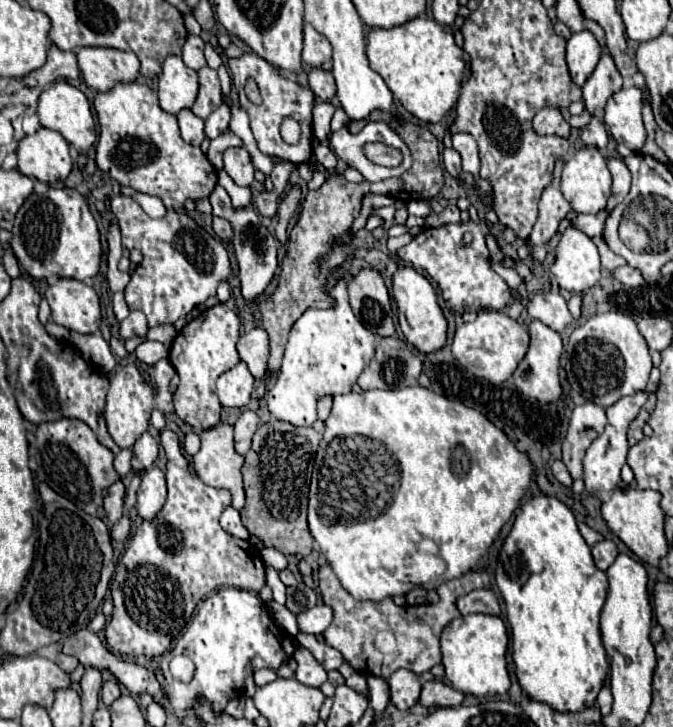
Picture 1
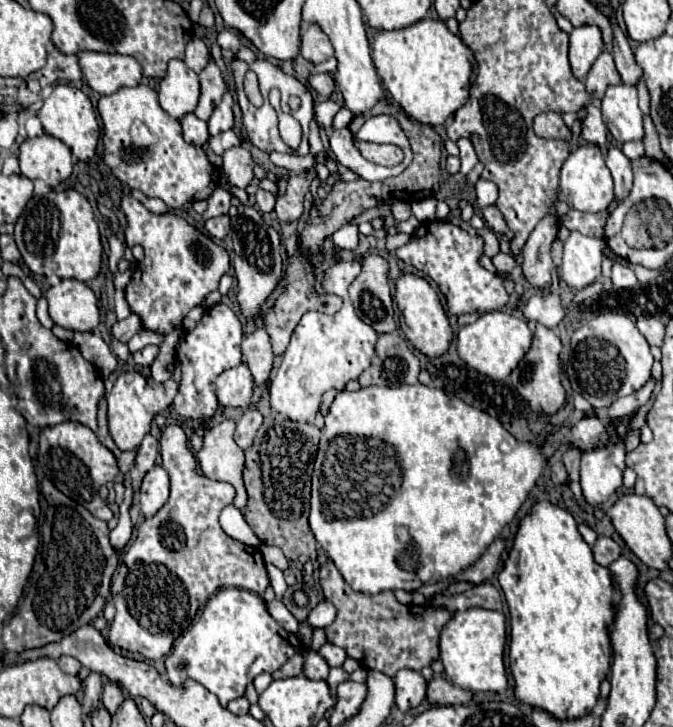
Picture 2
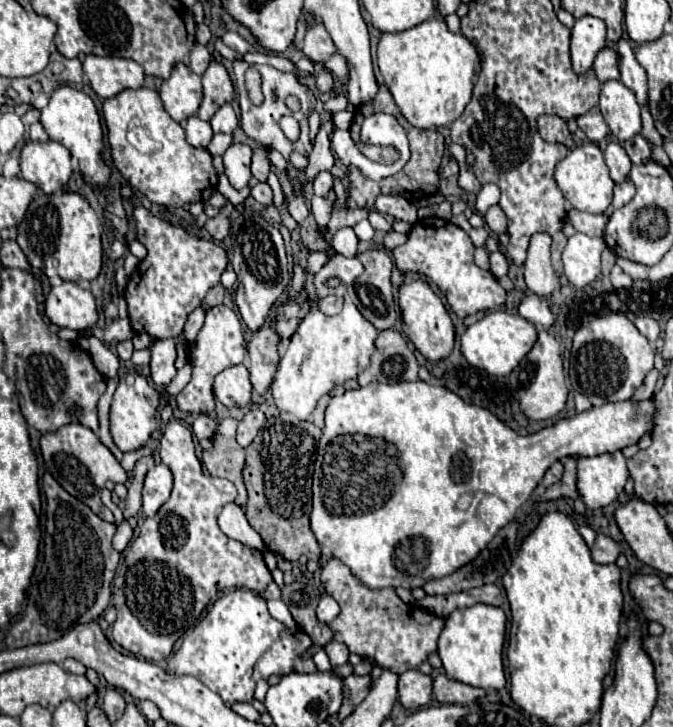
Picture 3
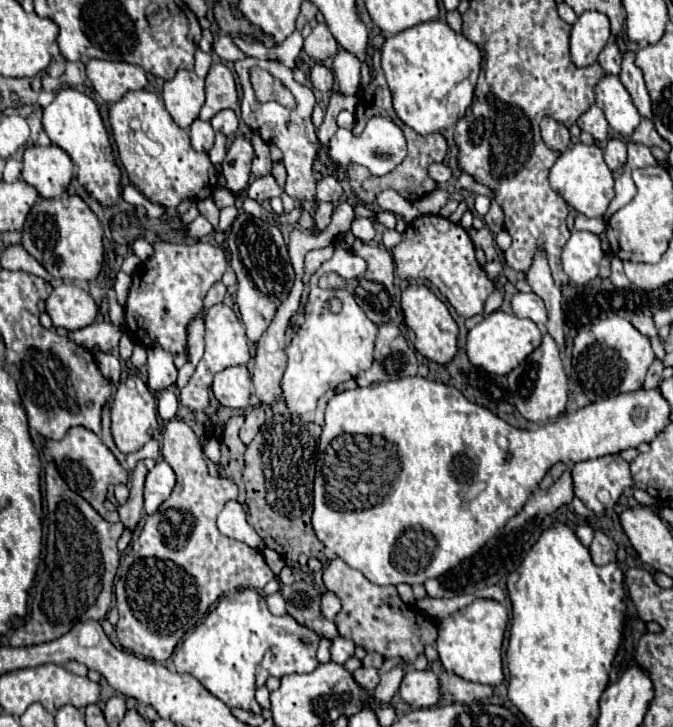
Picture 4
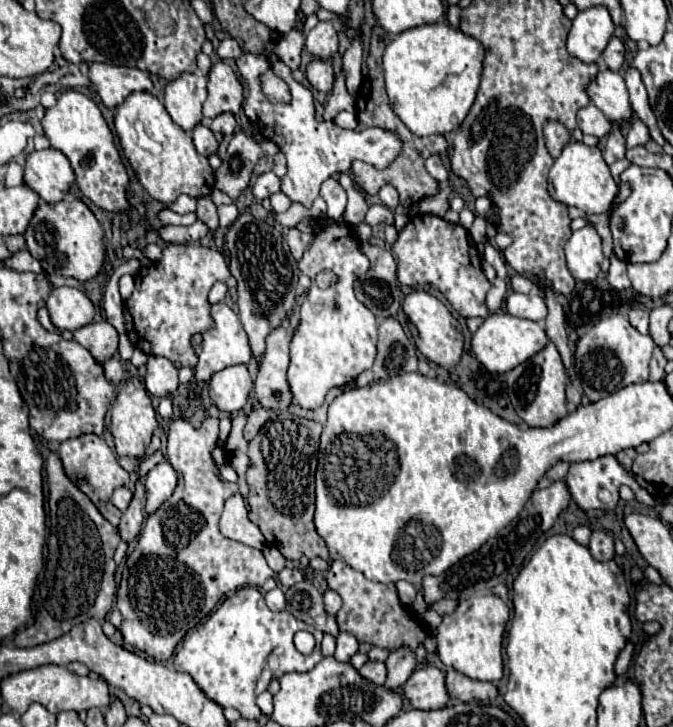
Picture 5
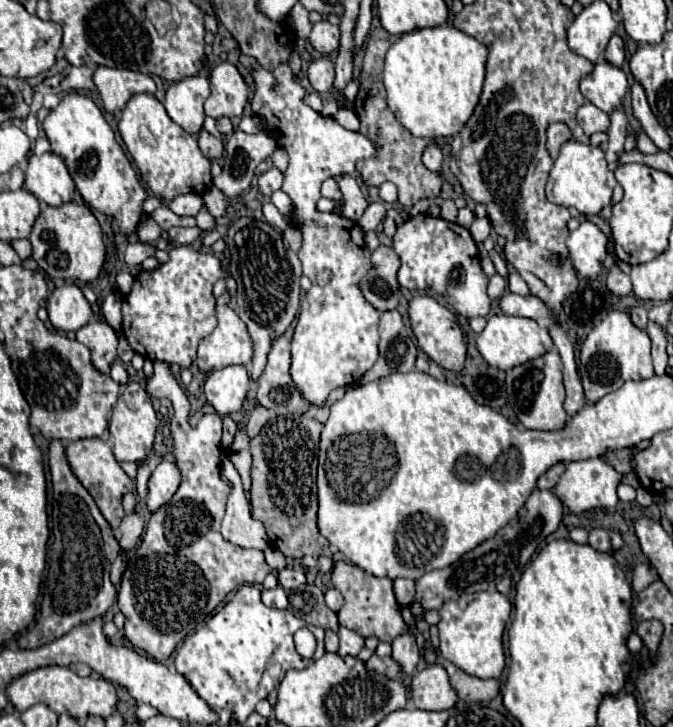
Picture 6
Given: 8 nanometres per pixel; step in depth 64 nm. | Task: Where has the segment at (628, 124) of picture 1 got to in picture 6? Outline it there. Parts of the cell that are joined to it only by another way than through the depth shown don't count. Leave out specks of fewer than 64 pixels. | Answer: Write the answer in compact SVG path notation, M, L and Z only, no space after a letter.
M606 60L594 62L592 72L580 82L582 96L608 114L614 108L622 106L626 88L628 88L628 80L624 70Z

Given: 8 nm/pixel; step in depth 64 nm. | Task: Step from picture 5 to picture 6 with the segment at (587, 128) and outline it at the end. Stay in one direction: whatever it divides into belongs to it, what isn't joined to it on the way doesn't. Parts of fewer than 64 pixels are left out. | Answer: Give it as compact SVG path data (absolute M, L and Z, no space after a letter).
M584 102L578 108L578 124L584 128L586 134L594 134L594 132L608 130L610 116L606 112L598 110L592 102Z

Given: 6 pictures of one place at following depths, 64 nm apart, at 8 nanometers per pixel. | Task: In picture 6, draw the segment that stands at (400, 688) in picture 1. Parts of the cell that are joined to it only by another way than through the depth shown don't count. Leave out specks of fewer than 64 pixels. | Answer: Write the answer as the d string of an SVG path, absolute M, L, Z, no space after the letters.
M434 664L426 666L412 678L412 700L420 710L448 710L458 702L458 694L450 686L448 672Z

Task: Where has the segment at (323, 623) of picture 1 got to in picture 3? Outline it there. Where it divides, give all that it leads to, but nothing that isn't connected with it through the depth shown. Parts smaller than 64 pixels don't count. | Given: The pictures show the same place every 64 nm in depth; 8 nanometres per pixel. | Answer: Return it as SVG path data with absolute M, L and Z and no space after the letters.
M324 594L324 596L320 598L318 608L316 608L318 620L324 622L324 624L330 624L330 622L338 616L338 612L340 612L338 602L334 602L334 598L330 598L330 594Z

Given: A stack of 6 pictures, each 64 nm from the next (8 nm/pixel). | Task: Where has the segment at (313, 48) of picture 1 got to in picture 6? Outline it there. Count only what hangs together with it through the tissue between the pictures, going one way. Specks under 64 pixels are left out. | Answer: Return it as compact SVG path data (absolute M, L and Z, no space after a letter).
M320 20L314 24L308 42L320 54L332 54L338 50L340 44L340 28L336 24L330 24L328 20Z

